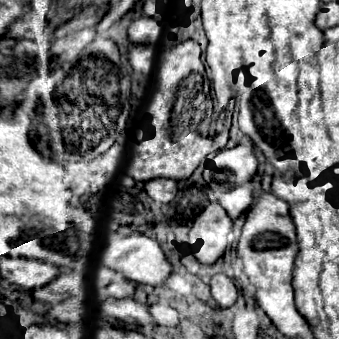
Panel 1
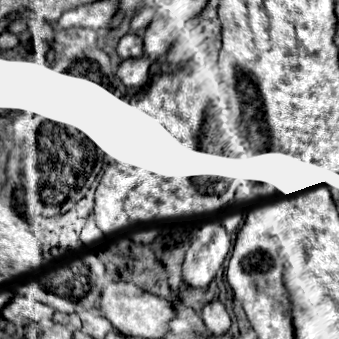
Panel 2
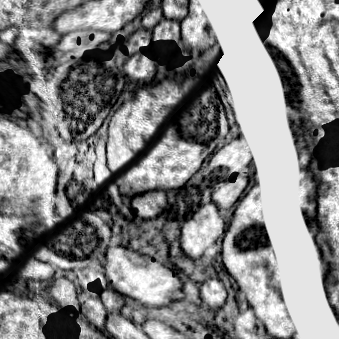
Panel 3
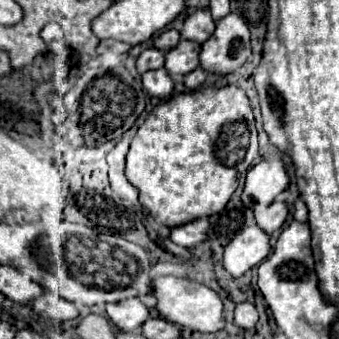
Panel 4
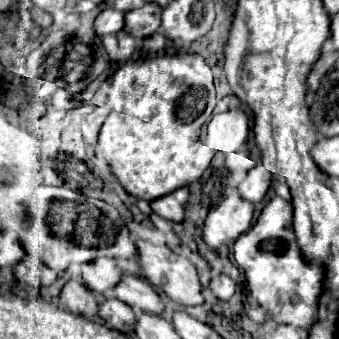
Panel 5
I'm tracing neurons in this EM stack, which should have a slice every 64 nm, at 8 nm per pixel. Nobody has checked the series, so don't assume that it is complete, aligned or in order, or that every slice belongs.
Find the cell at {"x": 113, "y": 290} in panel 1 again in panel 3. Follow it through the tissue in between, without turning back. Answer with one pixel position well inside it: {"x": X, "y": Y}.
{"x": 111, "y": 300}

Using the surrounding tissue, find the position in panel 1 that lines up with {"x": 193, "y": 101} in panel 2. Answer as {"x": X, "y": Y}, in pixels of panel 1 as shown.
{"x": 168, "y": 84}

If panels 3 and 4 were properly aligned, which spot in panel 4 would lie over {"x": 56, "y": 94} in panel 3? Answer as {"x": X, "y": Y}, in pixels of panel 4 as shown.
{"x": 69, "y": 104}

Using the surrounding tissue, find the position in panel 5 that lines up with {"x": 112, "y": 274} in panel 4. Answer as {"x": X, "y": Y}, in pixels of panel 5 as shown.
{"x": 89, "y": 236}

